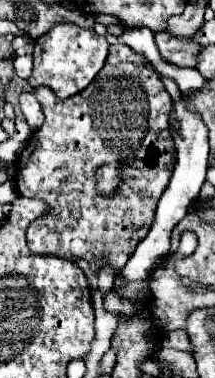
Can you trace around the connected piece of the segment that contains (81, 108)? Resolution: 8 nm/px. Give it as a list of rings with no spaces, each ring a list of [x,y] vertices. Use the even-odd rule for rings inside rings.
[[[110,45],[102,71],[82,93],[62,101],[48,87],[40,87],[34,95],[42,105],[46,121],[36,133],[32,133],[28,147],[20,153],[16,189],[24,197],[42,199],[48,205],[48,213],[32,221],[28,227],[28,247],[34,253],[50,253],[70,261],[84,259],[88,263],[94,261],[100,267],[112,265],[118,273],[134,253],[136,245],[150,231],[156,203],[168,185],[168,177],[172,177],[176,161],[176,149],[170,135],[172,99],[146,57],[132,51],[128,45]],[[110,161],[120,163],[124,181],[116,197],[104,199],[96,193],[94,173],[96,165]]]

